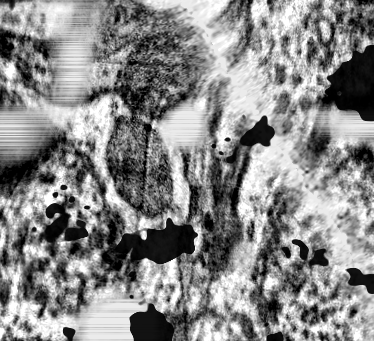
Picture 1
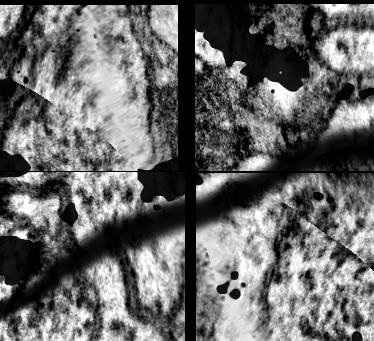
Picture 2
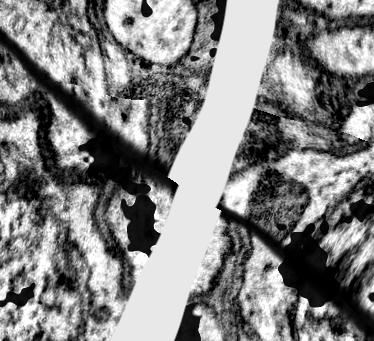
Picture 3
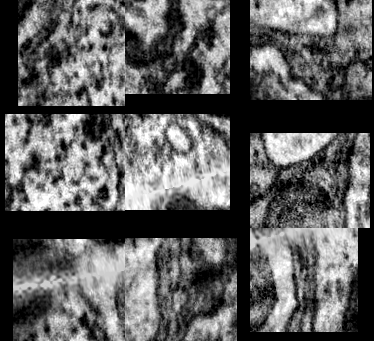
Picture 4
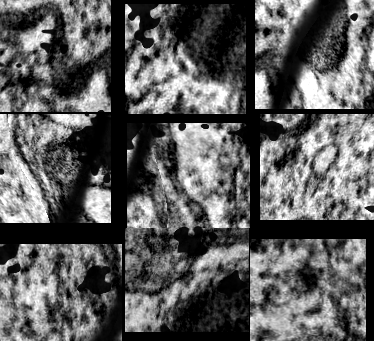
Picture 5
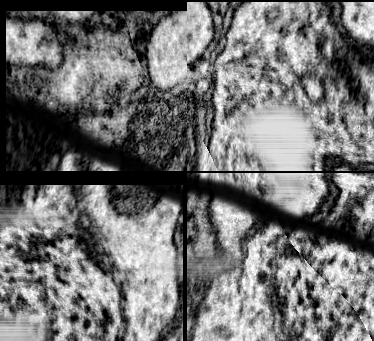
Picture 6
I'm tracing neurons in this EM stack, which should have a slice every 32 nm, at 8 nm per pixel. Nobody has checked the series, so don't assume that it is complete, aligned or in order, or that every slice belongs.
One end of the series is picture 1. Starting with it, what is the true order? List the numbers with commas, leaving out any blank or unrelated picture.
1, 5, 4, 6, 3, 2

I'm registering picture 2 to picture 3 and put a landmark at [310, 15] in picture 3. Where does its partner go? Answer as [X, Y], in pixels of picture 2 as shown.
[303, 11]

